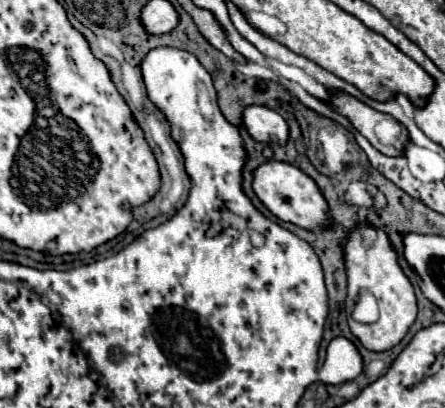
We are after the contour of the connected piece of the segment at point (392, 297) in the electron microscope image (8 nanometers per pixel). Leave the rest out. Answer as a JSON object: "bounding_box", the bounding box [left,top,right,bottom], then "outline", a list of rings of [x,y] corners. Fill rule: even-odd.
{"bounding_box":[344,229,418,351],"outline":[[[354,229],[346,239],[344,251],[346,251],[346,255],[344,255],[346,273],[348,273],[348,303],[356,297],[358,289],[370,289],[376,295],[378,307],[380,307],[380,315],[374,325],[358,325],[350,319],[348,321],[350,331],[368,351],[388,351],[404,339],[404,335],[408,333],[410,325],[417,317],[418,304],[414,288],[410,285],[408,277],[404,275],[404,271],[400,269],[398,257],[396,257],[394,249],[390,247],[388,235],[384,231],[378,229],[374,245],[364,247],[360,229]]]}

